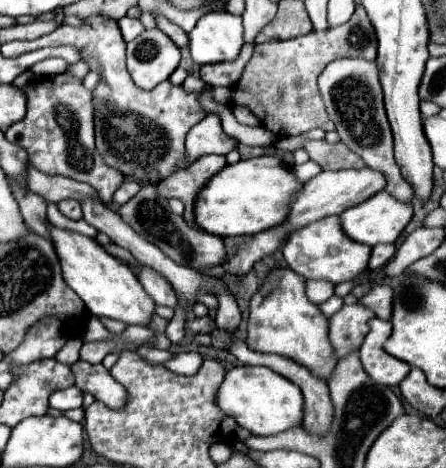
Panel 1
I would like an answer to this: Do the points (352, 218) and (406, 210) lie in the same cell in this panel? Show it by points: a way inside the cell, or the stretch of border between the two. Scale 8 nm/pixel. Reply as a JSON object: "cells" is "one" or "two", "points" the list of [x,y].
{"cells":"one","points":[[370,211],[388,218]]}

